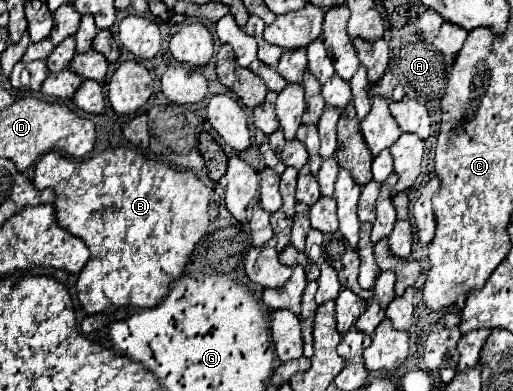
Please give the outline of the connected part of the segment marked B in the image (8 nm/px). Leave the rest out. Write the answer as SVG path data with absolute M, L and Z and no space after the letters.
M109 148L87 160L73 160L59 152L45 154L35 166L33 184L55 190L57 220L79 236L91 250L91 258L77 278L77 296L87 314L109 314L121 306L151 308L183 272L195 244L209 228L209 190L191 170L175 170L161 160L151 160L133 148Z

